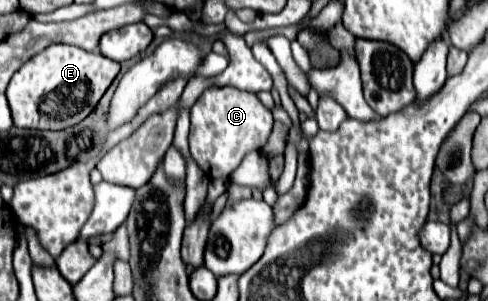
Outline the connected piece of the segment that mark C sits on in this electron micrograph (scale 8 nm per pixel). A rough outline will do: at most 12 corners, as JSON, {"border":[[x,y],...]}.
{"border":[[209,87],[191,107],[189,149],[229,177],[261,149],[273,115],[255,93]]}

